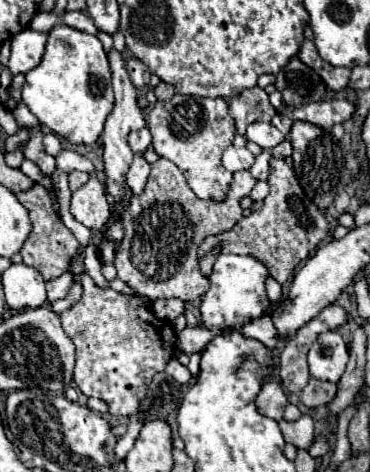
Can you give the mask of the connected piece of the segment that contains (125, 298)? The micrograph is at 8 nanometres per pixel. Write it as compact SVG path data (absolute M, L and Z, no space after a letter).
M74 274L74 282L80 282L80 284L82 284L82 296L80 296L80 300L76 300L76 302L72 304L72 308L68 308L68 310L64 310L64 312L60 314L62 328L64 328L64 332L72 338L72 342L74 342L74 346L76 346L74 384L82 390L82 394L92 396L92 398L100 398L100 400L108 402L108 406L110 406L110 414L116 414L116 416L132 416L132 414L138 414L138 412L140 412L140 404L142 404L142 400L146 398L146 392L148 392L148 386L150 386L154 374L162 372L162 370L166 368L166 364L170 362L170 358L172 358L172 350L174 350L174 342L176 342L176 332L174 332L174 328L172 328L170 322L160 320L160 318L154 314L154 310L152 310L152 302L150 302L148 298L140 296L140 294L124 294L124 292L116 292L116 290L98 288L98 286L94 284L94 280L92 280L88 274Z

